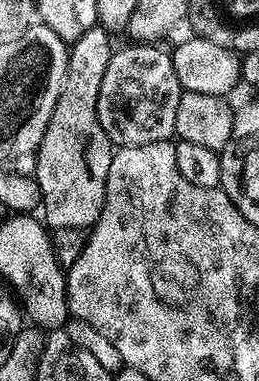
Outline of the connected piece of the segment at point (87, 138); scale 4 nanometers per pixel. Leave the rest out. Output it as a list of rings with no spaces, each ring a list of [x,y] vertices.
[[[98,25],[89,29],[89,33],[81,33],[78,41],[70,44],[67,53],[67,76],[61,89],[61,97],[57,97],[57,105],[53,109],[53,117],[49,117],[49,125],[45,129],[45,137],[39,143],[35,156],[34,178],[40,185],[41,212],[48,228],[82,227],[90,228],[99,219],[105,201],[105,189],[109,181],[109,165],[113,154],[113,144],[101,129],[101,121],[97,121],[97,93],[101,93],[101,77],[105,77],[105,68],[109,65],[109,57],[113,50],[112,36]]]

